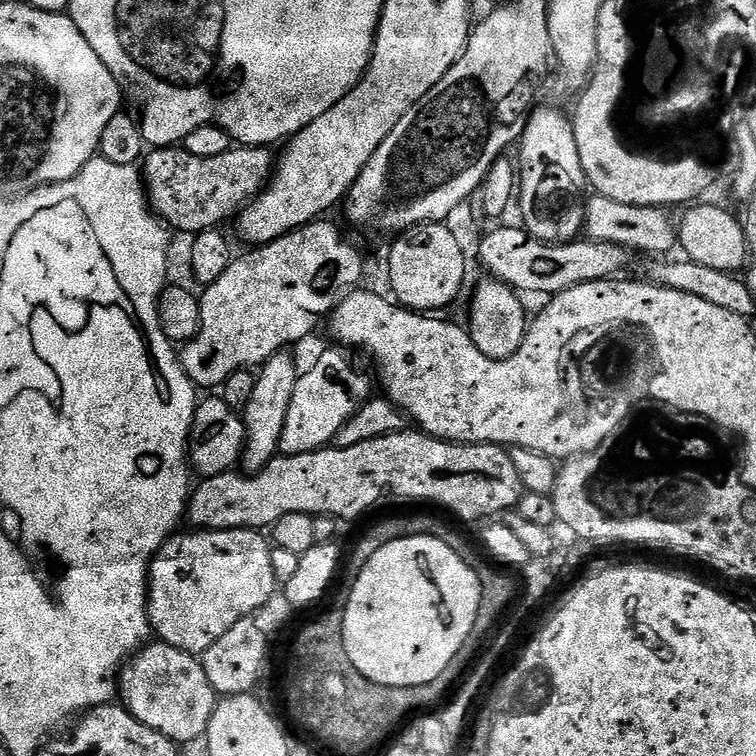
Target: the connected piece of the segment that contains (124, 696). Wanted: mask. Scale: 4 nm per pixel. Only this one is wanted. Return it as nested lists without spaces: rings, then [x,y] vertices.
[[[149,642],[120,669],[118,700],[130,715],[177,746],[192,744],[208,731],[218,697],[193,653],[163,642]]]

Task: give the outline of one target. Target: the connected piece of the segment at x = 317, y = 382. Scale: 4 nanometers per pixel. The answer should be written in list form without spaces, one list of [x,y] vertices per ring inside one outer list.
[[[336,348],[322,353],[308,369],[301,371],[294,386],[294,398],[290,398],[290,410],[286,410],[286,426],[282,426],[280,452],[283,455],[297,456],[329,447],[357,407],[369,399],[367,378],[359,376],[339,352],[341,349]]]

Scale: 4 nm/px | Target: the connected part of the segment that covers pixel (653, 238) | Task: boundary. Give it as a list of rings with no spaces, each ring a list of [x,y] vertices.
[[[592,194],[587,197],[582,212],[582,228],[587,239],[598,244],[613,244],[616,248],[627,248],[633,253],[645,252],[648,256],[656,256],[652,258],[660,258],[668,254],[663,252],[675,249],[678,244],[678,228],[670,213],[668,208],[626,206],[626,202],[614,202],[614,198]]]

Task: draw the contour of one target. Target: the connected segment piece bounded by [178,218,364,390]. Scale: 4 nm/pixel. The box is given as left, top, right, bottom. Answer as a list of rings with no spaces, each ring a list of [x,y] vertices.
[[[321,218],[312,221],[304,228],[296,228],[292,232],[288,232],[282,238],[278,238],[269,244],[259,245],[255,250],[248,250],[245,256],[237,255],[232,261],[232,265],[226,270],[226,274],[222,274],[222,278],[218,278],[218,282],[207,285],[199,293],[200,301],[200,326],[196,329],[196,336],[193,340],[189,340],[187,344],[179,349],[180,365],[186,370],[186,374],[192,379],[192,383],[197,389],[212,388],[208,390],[219,389],[226,382],[226,378],[230,378],[230,374],[235,372],[243,372],[245,370],[259,369],[274,354],[291,349],[291,344],[296,344],[299,340],[304,340],[316,327],[320,324],[320,319],[331,317],[332,311],[337,304],[357,287],[356,284],[364,276],[364,256],[328,221],[328,218]]]

